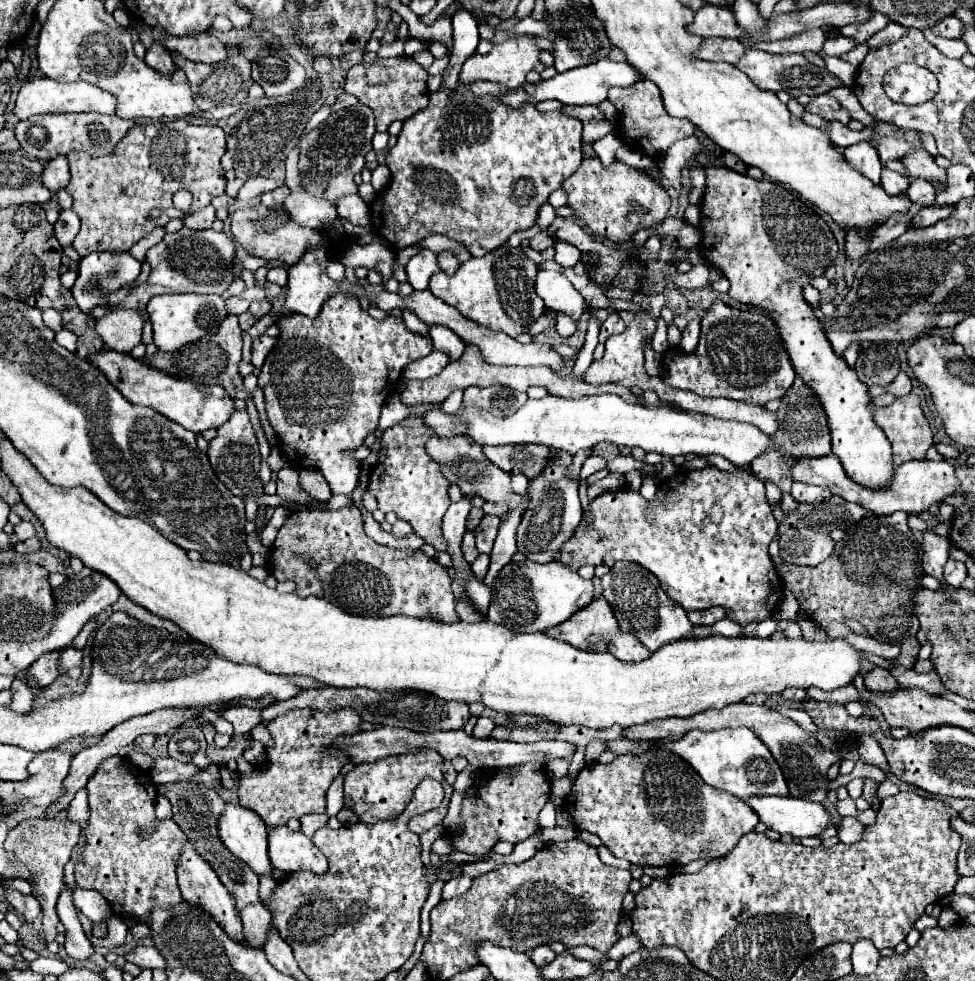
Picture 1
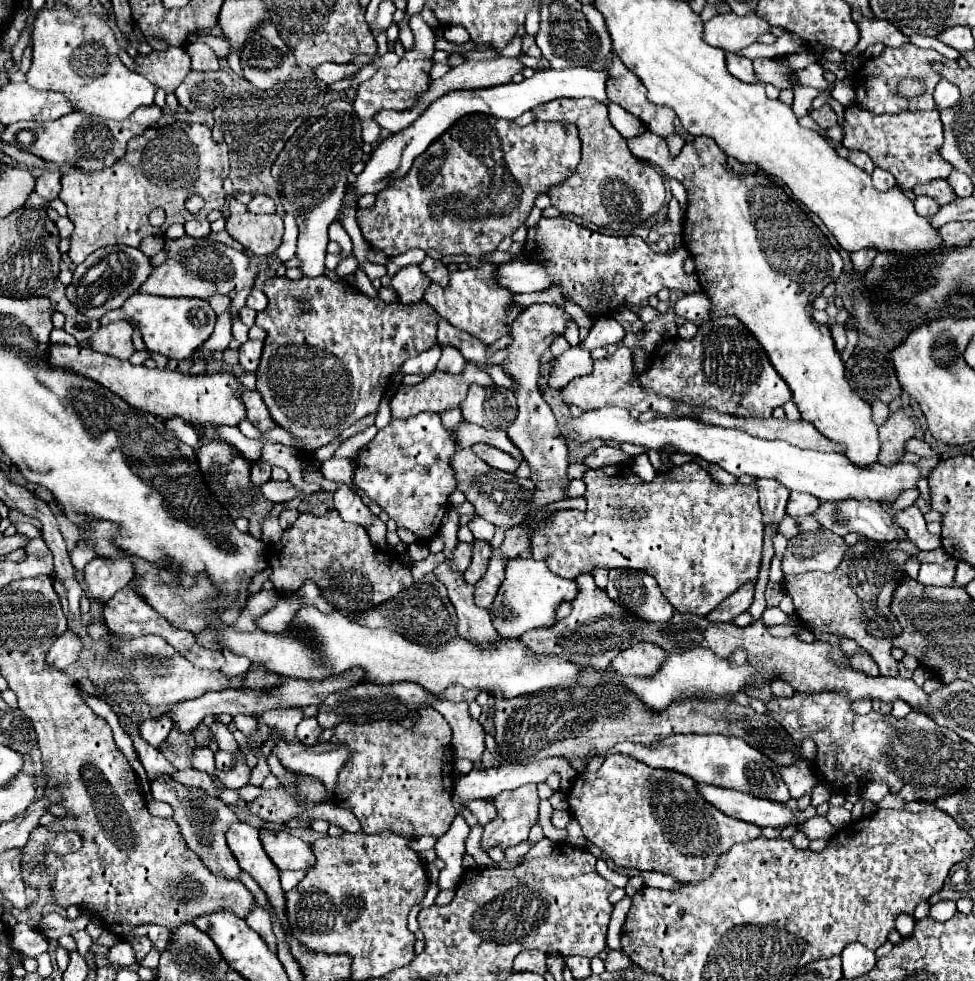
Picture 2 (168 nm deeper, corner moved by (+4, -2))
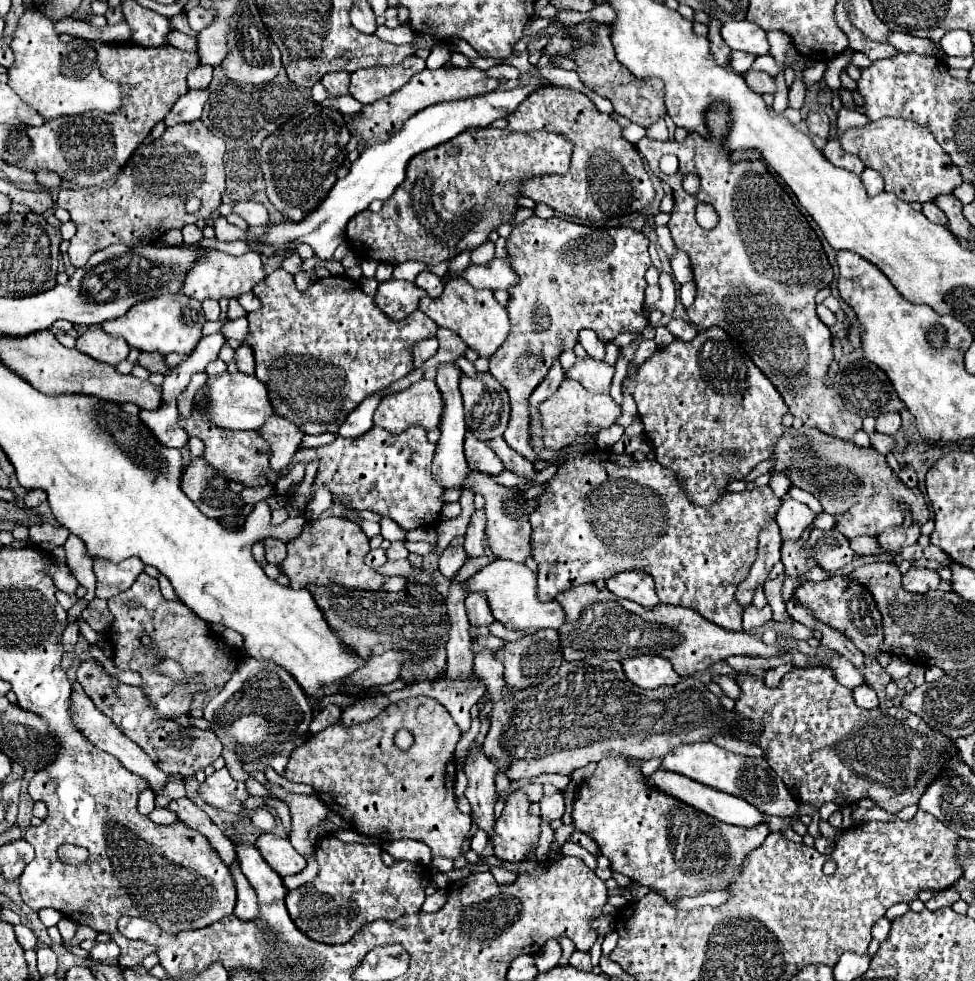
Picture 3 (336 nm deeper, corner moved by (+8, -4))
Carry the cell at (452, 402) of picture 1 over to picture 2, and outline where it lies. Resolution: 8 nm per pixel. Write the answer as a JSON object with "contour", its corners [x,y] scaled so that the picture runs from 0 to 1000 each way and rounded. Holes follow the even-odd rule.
{"contour":[[[468,415],[468,417],[455,419],[455,421],[451,423],[451,427],[453,427],[453,433],[455,433],[459,439],[464,439],[464,435],[466,435],[466,433],[470,433],[470,431],[474,429],[474,423],[472,423],[472,417]]]}

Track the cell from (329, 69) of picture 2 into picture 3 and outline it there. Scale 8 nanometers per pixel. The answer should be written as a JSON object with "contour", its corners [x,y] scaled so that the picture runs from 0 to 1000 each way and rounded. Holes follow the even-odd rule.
{"contour":[[[349,72],[349,74],[336,74],[330,78],[330,87],[334,89],[334,95],[338,99],[349,99],[357,97],[357,85],[359,85],[359,74]]]}

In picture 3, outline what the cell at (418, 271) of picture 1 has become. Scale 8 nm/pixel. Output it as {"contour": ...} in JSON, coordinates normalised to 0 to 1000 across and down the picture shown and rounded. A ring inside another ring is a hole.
{"contour":[[[394,286],[388,291],[388,299],[384,303],[384,311],[400,325],[408,327],[421,321],[427,313],[429,307],[437,301],[431,293],[427,293],[421,286]]]}

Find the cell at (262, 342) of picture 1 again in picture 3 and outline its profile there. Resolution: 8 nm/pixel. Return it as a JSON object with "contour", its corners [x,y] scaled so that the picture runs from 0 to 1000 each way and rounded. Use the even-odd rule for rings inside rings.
{"contour":[[[252,350],[246,356],[242,356],[240,368],[242,368],[244,378],[248,378],[252,382],[258,382],[261,380],[261,360],[258,360],[258,356]]]}

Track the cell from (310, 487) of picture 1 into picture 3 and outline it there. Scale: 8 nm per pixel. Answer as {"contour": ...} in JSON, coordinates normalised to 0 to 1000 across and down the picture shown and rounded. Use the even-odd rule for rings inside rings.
{"contour":[[[256,496],[256,498],[250,498],[246,503],[250,513],[256,513],[256,515],[261,515],[265,511],[271,511],[271,509],[275,509],[279,505],[281,505],[281,496]]]}

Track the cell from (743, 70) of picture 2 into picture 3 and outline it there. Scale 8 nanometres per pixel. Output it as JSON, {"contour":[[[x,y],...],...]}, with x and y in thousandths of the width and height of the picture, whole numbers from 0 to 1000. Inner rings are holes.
{"contour":[[[765,72],[765,74],[763,74],[763,81],[765,81],[767,89],[769,89],[771,93],[775,93],[777,97],[782,97],[782,95],[794,97],[794,95],[796,95],[796,83],[794,83],[794,78],[790,78],[790,76],[786,76],[786,74]]]}

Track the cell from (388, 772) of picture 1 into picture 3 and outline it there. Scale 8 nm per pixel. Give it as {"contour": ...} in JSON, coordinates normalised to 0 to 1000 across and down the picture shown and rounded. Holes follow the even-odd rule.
{"contour":[[[423,710],[396,721],[388,731],[375,737],[361,741],[345,737],[334,741],[326,749],[316,749],[316,753],[302,764],[289,792],[302,798],[320,800],[328,817],[371,851],[386,853],[392,859],[404,855],[427,855],[441,863],[443,874],[468,876],[484,843],[482,831],[472,829],[466,814],[466,794],[468,794],[466,764],[470,753],[472,753],[470,739],[447,713]],[[408,743],[418,743],[425,749],[425,759],[418,766],[410,766],[404,759],[404,749]]]}

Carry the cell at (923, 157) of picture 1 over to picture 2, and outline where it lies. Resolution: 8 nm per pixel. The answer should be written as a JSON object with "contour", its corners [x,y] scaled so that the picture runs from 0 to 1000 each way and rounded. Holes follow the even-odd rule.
{"contour":[[[962,182],[962,185],[954,185],[950,189],[939,189],[937,191],[937,197],[939,199],[954,199],[956,203],[960,203],[964,209],[970,209],[974,205],[981,203],[976,191],[972,189],[970,182]]]}

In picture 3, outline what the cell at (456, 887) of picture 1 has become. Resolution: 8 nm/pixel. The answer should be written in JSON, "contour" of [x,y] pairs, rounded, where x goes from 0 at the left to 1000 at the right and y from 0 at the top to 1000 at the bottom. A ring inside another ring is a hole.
{"contour":[[[449,906],[445,912],[437,914],[437,918],[435,918],[435,923],[433,923],[433,929],[435,929],[435,931],[449,929],[449,927],[455,925],[455,920],[457,920],[457,908],[455,908],[455,906]]]}

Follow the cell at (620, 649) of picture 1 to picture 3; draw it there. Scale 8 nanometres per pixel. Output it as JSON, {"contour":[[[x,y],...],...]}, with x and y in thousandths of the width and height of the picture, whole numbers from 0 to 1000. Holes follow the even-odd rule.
{"contour":[[[656,668],[638,676],[642,690],[658,702],[675,702],[697,696],[697,688],[689,682],[689,676],[675,668]]]}

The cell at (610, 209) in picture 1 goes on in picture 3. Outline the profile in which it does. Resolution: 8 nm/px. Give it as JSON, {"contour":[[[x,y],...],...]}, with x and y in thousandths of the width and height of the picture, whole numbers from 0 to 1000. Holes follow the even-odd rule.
{"contour":[[[560,87],[552,93],[548,93],[548,97],[544,97],[544,101],[535,103],[529,109],[527,117],[521,117],[519,123],[521,123],[521,129],[519,129],[521,134],[527,136],[544,134],[574,136],[589,148],[585,172],[581,178],[554,178],[554,180],[548,180],[548,182],[542,182],[539,187],[535,187],[535,191],[533,191],[535,199],[544,201],[546,205],[560,207],[568,215],[578,217],[583,221],[593,221],[597,225],[615,225],[615,223],[636,221],[636,219],[648,217],[648,215],[656,215],[669,207],[671,191],[669,191],[669,185],[658,168],[658,162],[656,162],[652,150],[638,140],[638,129],[626,117],[615,115],[611,111],[611,107],[599,95],[587,93],[581,89],[572,89],[572,87]]]}

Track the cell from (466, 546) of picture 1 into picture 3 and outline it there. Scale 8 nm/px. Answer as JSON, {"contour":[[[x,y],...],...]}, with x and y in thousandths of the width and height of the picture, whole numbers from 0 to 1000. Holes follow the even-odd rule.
{"contour":[[[472,556],[470,558],[457,558],[451,566],[451,584],[455,588],[464,590],[470,584],[470,580],[476,576],[476,572],[478,572],[476,558],[472,558]]]}

